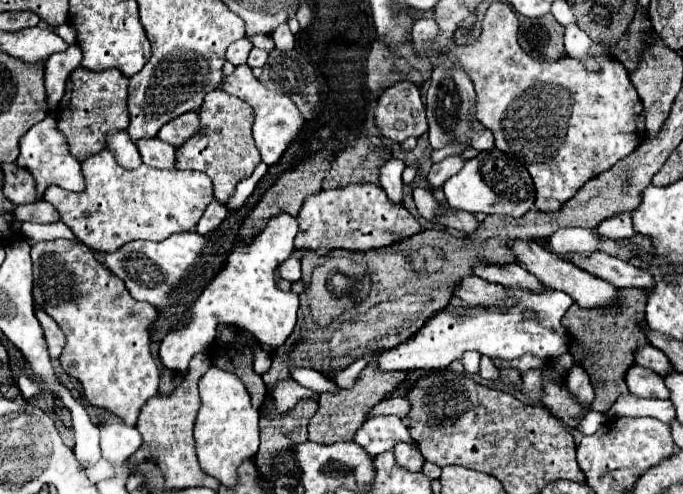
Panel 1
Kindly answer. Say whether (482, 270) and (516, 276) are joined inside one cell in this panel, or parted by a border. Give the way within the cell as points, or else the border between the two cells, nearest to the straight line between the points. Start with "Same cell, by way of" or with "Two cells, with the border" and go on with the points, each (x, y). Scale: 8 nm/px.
Same cell, by way of (500, 278)

